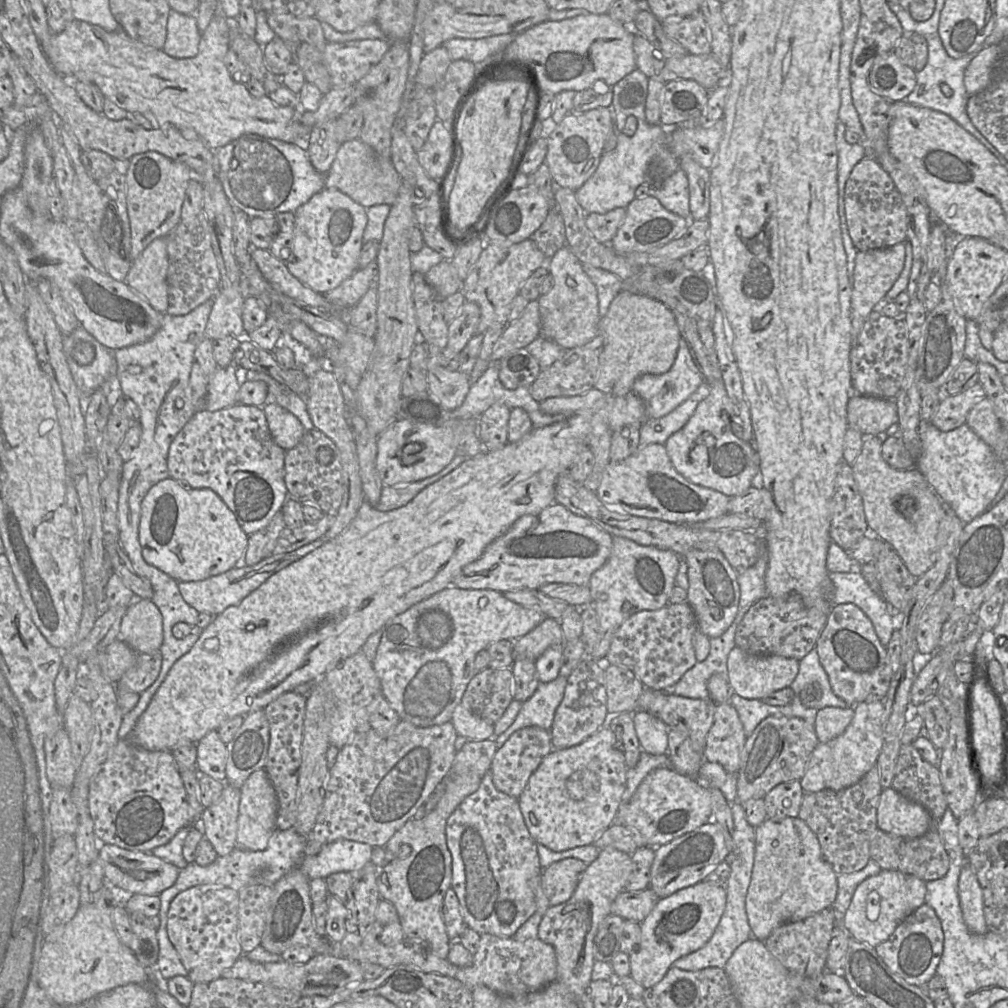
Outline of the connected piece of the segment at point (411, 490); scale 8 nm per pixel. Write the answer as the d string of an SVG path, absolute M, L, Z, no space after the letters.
M457 454L452 459L452 461L439 473L419 481L393 486L383 485L379 502L375 506L376 509L378 509L379 511L391 511L406 505L422 489L450 473L452 470L458 467L466 458L467 456Z

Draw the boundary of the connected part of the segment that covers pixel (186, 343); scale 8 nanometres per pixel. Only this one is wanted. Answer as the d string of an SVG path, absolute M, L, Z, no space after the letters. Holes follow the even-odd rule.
M214 298L207 300L183 316L171 316L165 313L161 327L150 339L114 350L117 389L120 394L131 398L139 407L141 426L139 444L131 457L123 463L119 477L117 509L119 543L128 555L135 573L150 582L153 589L151 601L158 607L163 618L163 643L160 648L161 671L156 681L140 693L137 705L123 715L118 731L120 739L130 736L138 718L147 708L172 665L193 647L203 630L195 626L199 612L183 599L178 581L144 560L139 542L139 522L144 496L153 485L169 477L167 455L171 442L197 412L184 407L184 395L189 383L194 352L204 339L213 303ZM179 622L192 626L192 632L183 639L177 639L172 634L172 627Z

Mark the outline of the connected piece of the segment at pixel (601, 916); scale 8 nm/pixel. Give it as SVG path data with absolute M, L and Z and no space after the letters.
M612 847L600 849L598 857L580 875L572 897L564 903L549 907L539 924L538 939L550 944L555 950L557 981L568 986L579 1001L592 981L594 937L602 921L611 914L613 902L624 891L631 863L631 855L625 852Z

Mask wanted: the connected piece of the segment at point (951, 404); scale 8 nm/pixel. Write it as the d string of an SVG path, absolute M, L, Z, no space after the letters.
M977 383L964 392L943 397L930 422L943 432L954 430L966 423L970 409L984 396L982 386Z

